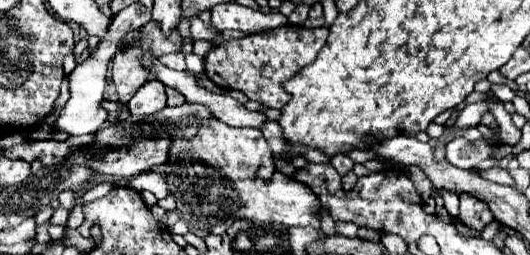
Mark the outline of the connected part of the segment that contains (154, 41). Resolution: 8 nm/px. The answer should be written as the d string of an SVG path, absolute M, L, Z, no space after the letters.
M149 23L143 27L145 35L149 35L149 47L153 47L153 55L165 55L165 53L175 53L181 49L181 35L179 31L173 31L173 35L169 35L169 39L165 39L165 35L161 35L161 29L157 27L157 23Z

